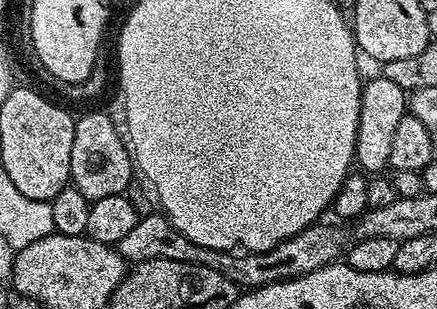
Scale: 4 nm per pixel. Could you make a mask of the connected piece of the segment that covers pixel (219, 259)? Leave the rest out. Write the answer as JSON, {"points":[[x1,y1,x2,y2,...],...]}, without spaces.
{"points":[[323,222,312,223,292,239,281,241,268,251,236,253,221,249,207,249,195,255,195,263,205,265,209,269,217,269,217,273,229,277,229,281,233,281,241,289,268,287,274,283,283,283,287,279,296,279,305,273,313,273,317,269,328,267,331,263,338,263,344,258,349,246,349,238,347,239,346,233,341,228]]}

